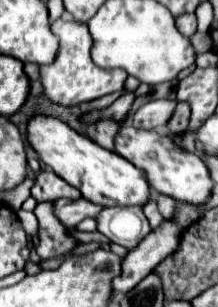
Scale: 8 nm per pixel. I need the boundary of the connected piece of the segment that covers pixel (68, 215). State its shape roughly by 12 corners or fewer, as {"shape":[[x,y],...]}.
{"shape":[[84,198],[54,200],[54,214],[66,228],[86,216],[96,218],[102,206]]}

